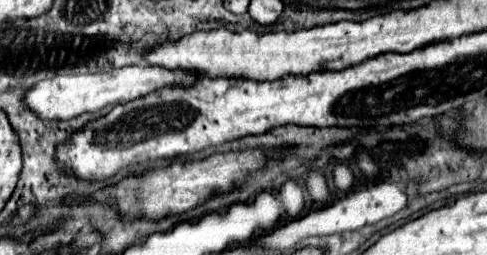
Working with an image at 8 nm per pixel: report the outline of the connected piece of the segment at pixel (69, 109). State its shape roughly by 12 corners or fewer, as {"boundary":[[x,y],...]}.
{"boundary":[[129,65],[39,81],[23,101],[45,121],[73,119],[193,73]]}

